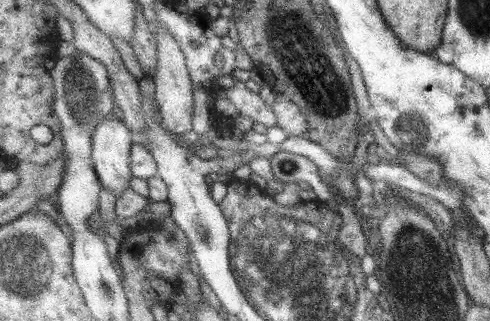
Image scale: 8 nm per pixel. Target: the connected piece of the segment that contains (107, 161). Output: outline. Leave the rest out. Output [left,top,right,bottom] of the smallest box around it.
[91,114,133,197]

